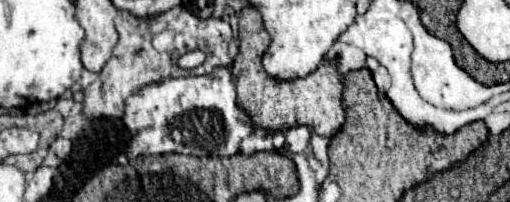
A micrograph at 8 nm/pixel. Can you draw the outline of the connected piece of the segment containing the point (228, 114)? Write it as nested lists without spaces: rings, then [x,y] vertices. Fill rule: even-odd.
[[[230,67],[214,69],[202,77],[162,79],[126,99],[122,117],[130,131],[128,159],[138,155],[184,153],[196,157],[226,157],[240,151],[240,143],[254,131],[250,115],[236,101],[236,83]]]

